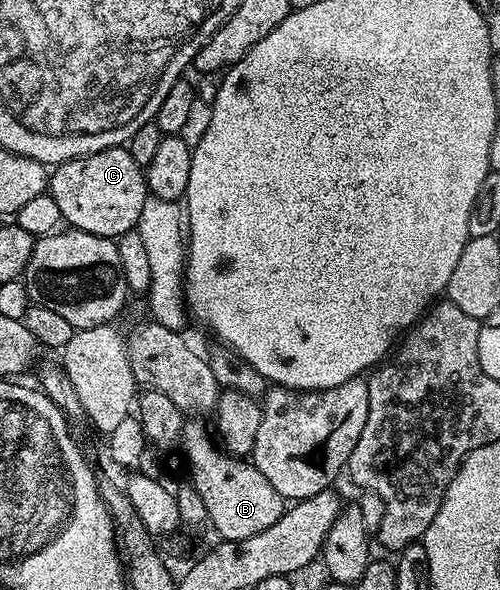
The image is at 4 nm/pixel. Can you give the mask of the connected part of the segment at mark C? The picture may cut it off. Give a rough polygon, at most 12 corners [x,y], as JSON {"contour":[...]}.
{"contour":[[126,145],[54,167],[68,227],[116,240],[149,197]]}

